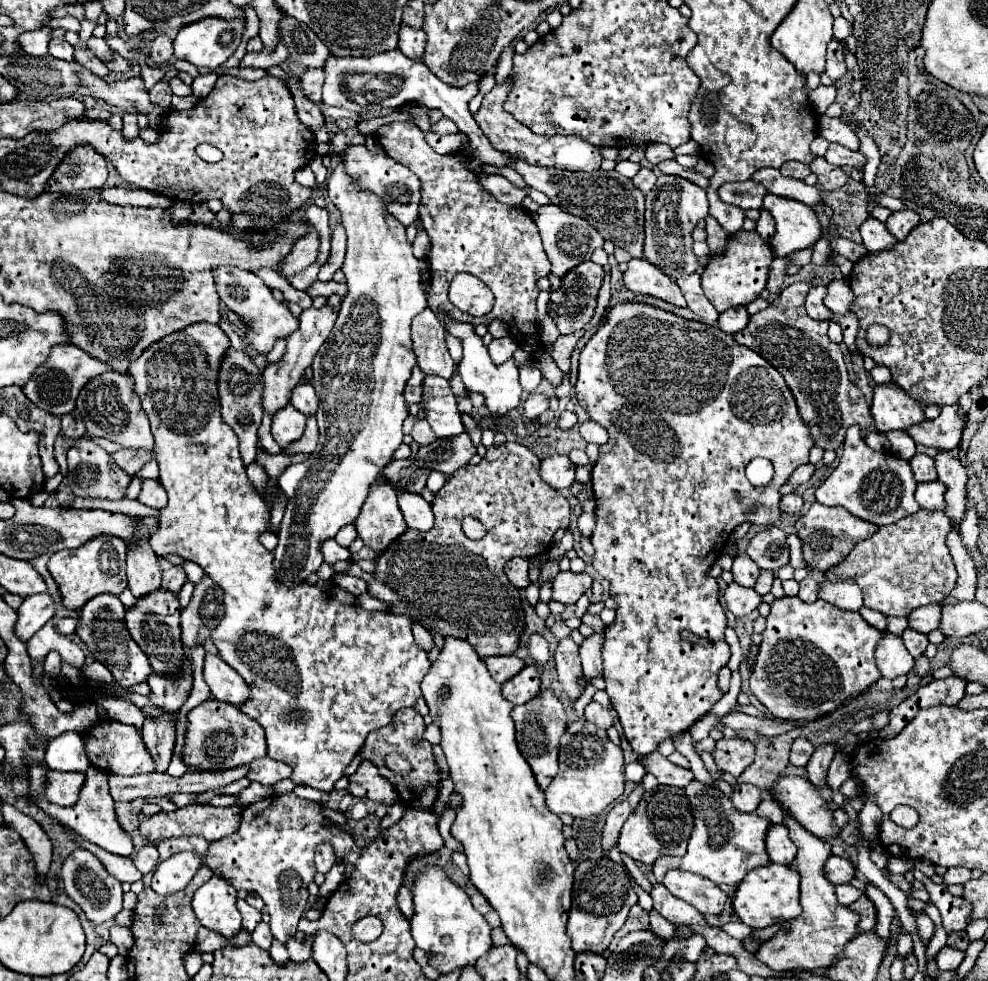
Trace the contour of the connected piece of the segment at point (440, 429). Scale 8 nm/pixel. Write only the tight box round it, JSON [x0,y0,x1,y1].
[423,376,465,438]

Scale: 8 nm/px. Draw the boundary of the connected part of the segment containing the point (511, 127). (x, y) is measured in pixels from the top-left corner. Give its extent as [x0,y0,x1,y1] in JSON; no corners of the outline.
[473,72,601,172]

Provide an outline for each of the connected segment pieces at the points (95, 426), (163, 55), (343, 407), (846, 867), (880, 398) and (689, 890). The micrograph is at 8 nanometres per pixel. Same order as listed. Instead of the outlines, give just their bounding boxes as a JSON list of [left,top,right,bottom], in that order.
[[77,370,153,450],[149,34,173,64],[275,162,427,586],[825,856,855,884],[871,382,925,432],[663,870,727,914]]

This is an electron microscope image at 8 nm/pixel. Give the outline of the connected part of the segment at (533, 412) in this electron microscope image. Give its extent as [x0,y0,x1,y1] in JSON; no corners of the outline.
[523,394,549,420]

